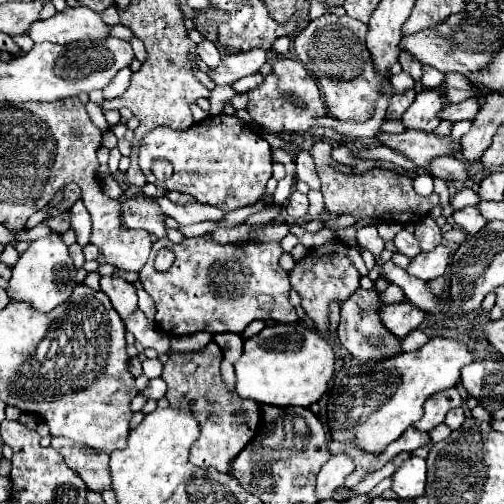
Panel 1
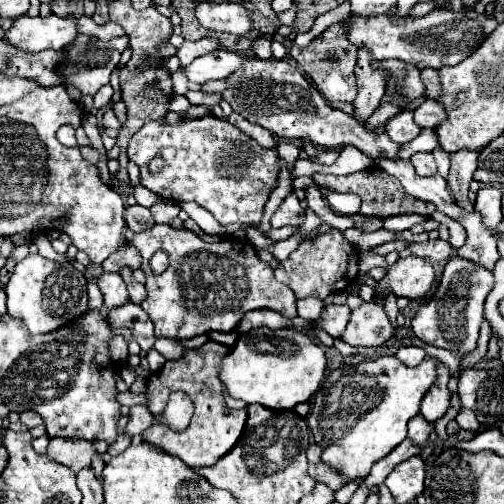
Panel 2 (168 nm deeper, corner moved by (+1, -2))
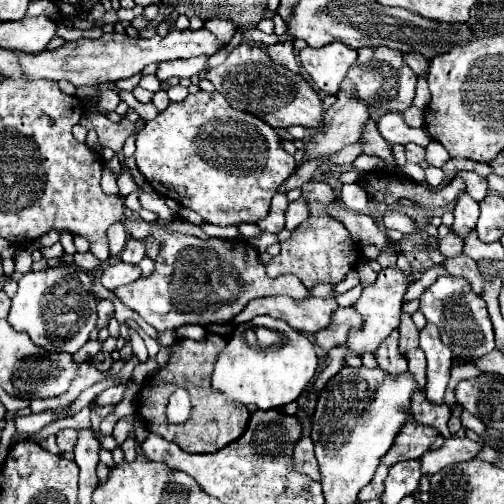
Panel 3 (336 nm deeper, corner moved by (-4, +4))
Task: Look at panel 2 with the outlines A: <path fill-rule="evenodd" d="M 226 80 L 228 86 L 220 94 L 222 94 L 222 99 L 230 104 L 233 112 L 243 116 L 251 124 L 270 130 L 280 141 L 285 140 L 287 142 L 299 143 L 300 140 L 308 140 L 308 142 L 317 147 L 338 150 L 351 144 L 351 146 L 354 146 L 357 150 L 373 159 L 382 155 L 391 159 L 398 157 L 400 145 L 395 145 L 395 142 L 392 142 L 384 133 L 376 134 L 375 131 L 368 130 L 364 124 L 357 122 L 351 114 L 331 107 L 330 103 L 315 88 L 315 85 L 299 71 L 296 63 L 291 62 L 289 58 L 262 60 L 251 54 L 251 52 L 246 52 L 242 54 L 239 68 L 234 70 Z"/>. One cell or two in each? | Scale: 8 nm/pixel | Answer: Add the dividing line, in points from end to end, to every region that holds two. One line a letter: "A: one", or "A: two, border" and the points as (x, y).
A: one

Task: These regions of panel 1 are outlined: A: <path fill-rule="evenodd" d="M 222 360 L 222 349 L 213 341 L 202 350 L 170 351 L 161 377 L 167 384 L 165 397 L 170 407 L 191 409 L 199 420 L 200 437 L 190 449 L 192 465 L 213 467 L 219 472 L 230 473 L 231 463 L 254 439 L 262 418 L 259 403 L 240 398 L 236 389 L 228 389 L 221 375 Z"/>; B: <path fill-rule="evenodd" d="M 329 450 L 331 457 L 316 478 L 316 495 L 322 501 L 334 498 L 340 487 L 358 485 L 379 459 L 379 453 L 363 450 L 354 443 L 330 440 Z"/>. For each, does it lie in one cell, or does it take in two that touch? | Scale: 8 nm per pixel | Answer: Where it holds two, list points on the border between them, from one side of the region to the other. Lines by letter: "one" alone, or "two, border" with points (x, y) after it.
A: one
B: two, border (331, 455), (335, 452), (345, 452), (353, 459), (354, 469), (346, 477), (345, 486)

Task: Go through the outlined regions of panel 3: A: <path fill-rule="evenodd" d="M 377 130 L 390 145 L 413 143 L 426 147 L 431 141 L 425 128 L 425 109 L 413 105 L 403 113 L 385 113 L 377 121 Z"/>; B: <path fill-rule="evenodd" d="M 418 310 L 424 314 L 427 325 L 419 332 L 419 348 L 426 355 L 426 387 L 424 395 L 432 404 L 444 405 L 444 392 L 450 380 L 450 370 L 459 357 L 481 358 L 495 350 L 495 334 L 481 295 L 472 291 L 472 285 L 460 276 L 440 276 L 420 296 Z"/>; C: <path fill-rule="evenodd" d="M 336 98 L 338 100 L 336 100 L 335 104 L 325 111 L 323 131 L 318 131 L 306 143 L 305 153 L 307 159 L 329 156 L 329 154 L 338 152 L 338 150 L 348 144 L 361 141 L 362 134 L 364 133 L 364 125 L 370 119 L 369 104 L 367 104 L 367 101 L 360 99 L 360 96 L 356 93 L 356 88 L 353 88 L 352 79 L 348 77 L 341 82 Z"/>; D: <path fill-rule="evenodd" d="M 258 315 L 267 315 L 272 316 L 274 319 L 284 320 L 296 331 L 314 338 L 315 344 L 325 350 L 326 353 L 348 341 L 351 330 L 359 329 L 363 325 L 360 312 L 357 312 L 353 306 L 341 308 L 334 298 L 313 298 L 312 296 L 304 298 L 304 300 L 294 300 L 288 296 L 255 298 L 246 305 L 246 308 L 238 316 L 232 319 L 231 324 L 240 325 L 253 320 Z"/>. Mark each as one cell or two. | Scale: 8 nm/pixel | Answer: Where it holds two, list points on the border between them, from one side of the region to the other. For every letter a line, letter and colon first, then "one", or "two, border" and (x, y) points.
A: two, border (403, 113), (403, 119), (410, 125), (424, 127)
B: two, border (428, 323), (433, 324), (437, 328), (441, 341), (455, 358)
C: one
D: two, border (338, 306), (331, 316), (331, 321), (326, 327), (320, 329), (314, 337)

